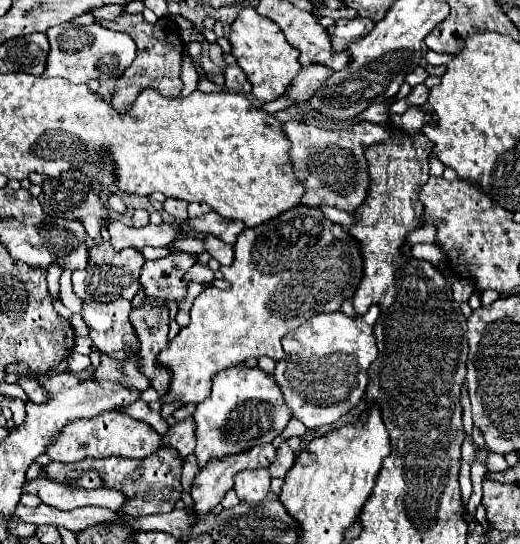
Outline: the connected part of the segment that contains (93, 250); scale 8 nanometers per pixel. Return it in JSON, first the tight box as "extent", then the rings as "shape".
{"extent":[72,241,144,303],"shape":[[[110,241],[90,247],[88,267],[72,273],[72,289],[80,299],[94,299],[100,303],[110,303],[114,299],[132,299],[138,291],[138,277],[144,265],[144,257],[138,249],[114,251]]]}

